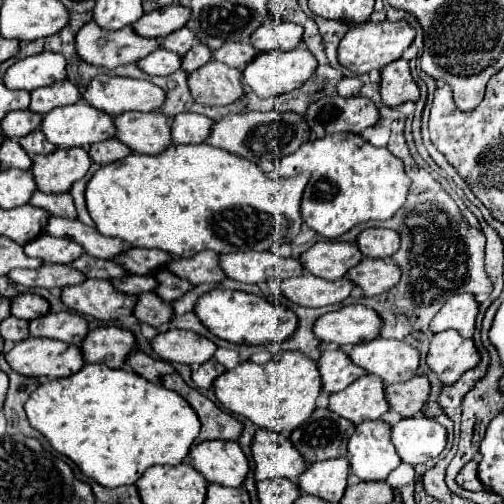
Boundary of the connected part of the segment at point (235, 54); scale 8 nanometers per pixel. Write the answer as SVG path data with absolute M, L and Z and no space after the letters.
M226 42L222 44L222 48L218 48L212 54L216 62L224 62L238 70L242 70L254 56L256 56L256 50L250 42Z

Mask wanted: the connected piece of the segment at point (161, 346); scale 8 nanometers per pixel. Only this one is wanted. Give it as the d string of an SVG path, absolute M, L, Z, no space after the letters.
M168 330L164 334L156 334L152 350L166 362L200 366L212 358L216 344L190 330Z

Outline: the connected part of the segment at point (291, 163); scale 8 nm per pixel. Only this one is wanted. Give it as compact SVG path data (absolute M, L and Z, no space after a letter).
M358 134L336 138L326 136L302 144L294 154L284 156L274 170L276 176L300 174L304 170L310 172L310 182L306 184L300 204L302 220L308 228L328 240L336 240L360 222L388 220L404 206L410 188L410 178L406 176L402 162L394 158L388 148L376 148Z

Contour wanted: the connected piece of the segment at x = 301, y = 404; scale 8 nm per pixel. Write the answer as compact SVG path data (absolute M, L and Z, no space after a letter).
M278 352L266 364L254 364L250 360L226 370L212 384L218 402L232 414L244 416L260 428L274 432L292 432L310 418L316 408L322 384L316 362L300 352Z

